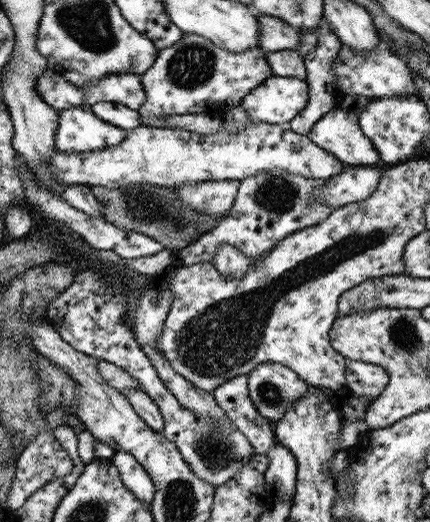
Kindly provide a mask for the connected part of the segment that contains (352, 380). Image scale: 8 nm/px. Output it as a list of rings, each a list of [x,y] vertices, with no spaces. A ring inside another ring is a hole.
[[[347,359],[346,389],[356,397],[366,396],[369,405],[382,393],[389,382],[388,373],[378,365]]]

